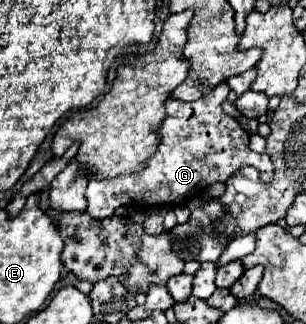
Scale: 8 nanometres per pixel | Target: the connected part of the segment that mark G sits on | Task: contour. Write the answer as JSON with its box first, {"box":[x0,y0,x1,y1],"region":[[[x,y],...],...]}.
{"box":[85,82,273,218],"region":[[[221,82],[209,94],[199,100],[183,102],[169,98],[165,102],[167,116],[159,130],[161,144],[157,152],[147,160],[145,168],[135,174],[121,174],[115,178],[89,178],[85,190],[87,214],[91,218],[107,218],[119,206],[135,208],[153,208],[153,206],[175,206],[185,204],[191,198],[199,196],[207,186],[215,182],[227,182],[243,166],[253,166],[263,174],[263,180],[271,182],[273,166],[267,154],[257,154],[249,148],[249,132],[245,132],[239,122],[227,116],[221,108],[227,100],[229,84]]]}

